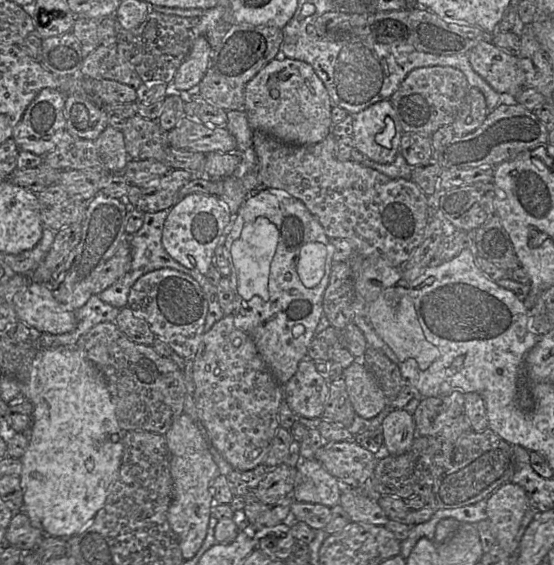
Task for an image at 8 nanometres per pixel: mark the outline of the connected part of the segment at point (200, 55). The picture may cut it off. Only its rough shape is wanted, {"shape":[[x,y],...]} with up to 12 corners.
{"shape":[[197,36],[170,82],[180,92],[198,86],[212,48]]}

